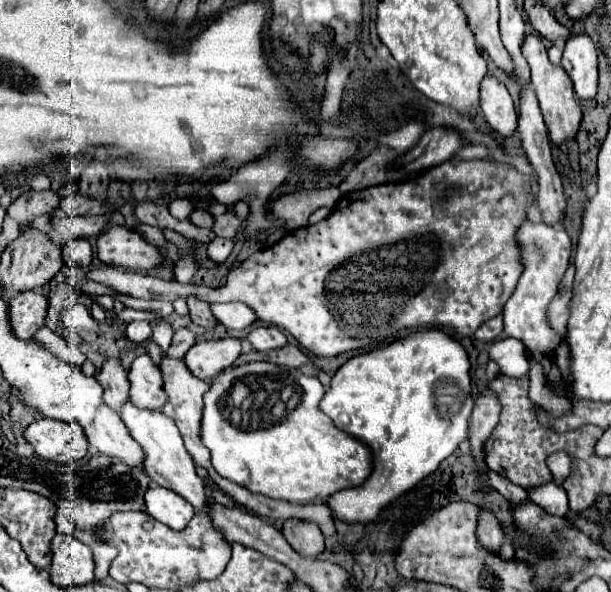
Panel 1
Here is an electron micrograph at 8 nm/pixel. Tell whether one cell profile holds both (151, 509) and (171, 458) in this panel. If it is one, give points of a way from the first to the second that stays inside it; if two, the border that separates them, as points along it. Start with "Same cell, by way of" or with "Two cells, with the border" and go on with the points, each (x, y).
Two cells, with the border (152, 485), (166, 487), (166, 489), (178, 493), (197, 512)

